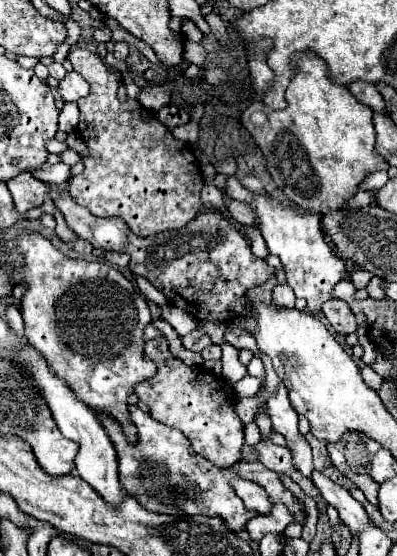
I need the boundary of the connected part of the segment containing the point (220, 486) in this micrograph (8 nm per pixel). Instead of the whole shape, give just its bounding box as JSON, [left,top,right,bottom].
[99,406,305,534]

